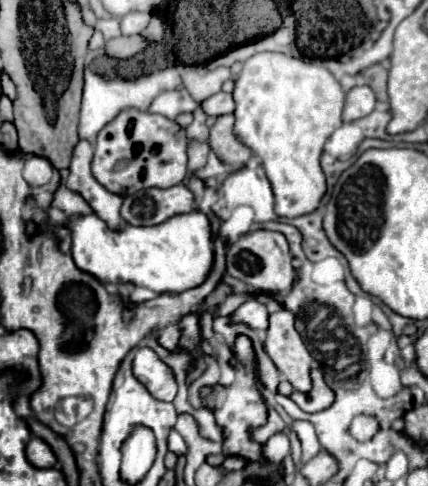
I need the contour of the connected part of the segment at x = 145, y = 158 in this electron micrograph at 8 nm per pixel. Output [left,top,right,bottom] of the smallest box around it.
[92,110,186,196]

